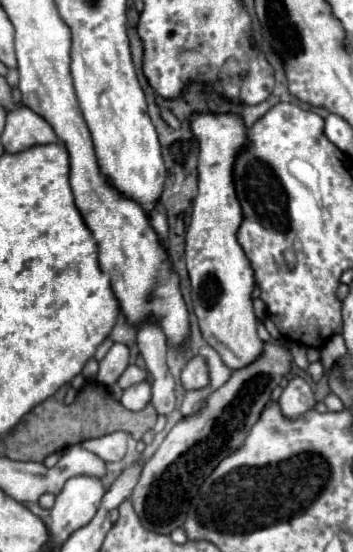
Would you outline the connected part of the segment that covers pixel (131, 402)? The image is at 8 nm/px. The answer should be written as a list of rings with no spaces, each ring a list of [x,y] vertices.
[[[140,382],[140,384],[134,384],[124,390],[120,404],[128,410],[142,410],[150,402],[150,398],[152,398],[150,382]]]

